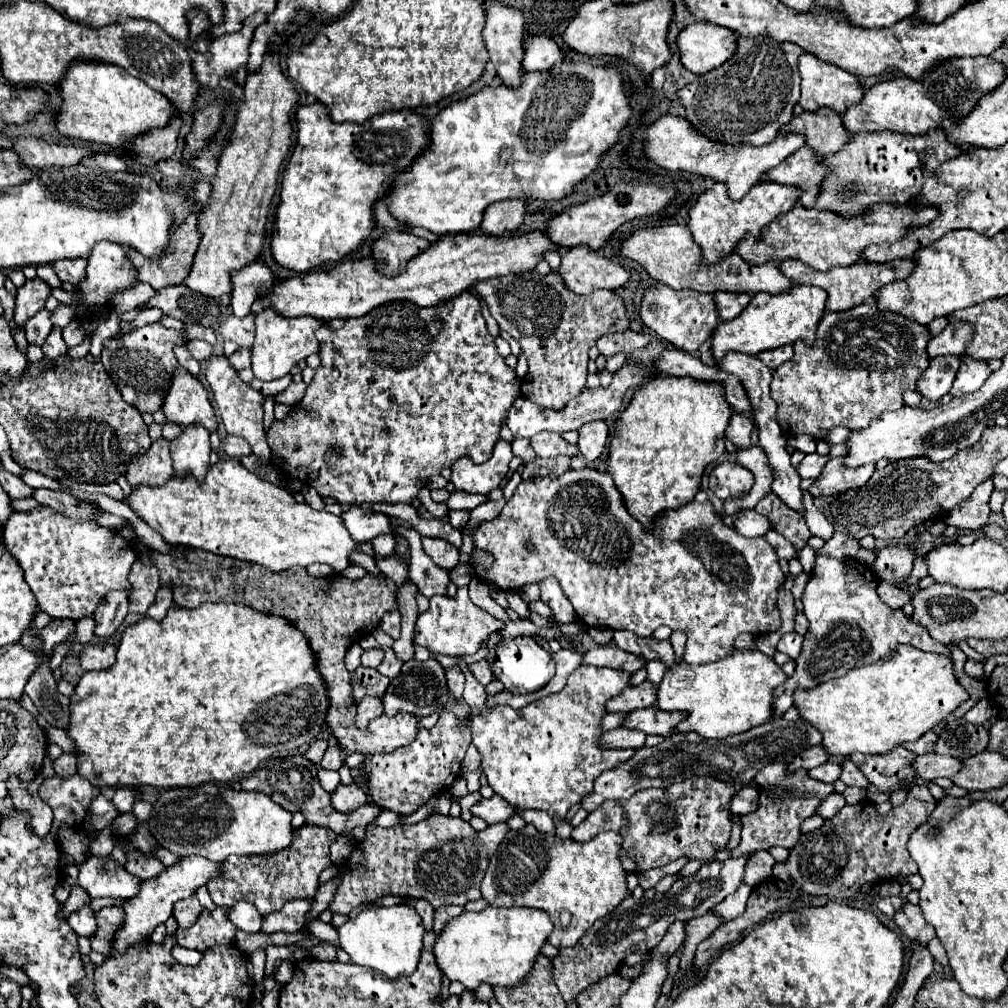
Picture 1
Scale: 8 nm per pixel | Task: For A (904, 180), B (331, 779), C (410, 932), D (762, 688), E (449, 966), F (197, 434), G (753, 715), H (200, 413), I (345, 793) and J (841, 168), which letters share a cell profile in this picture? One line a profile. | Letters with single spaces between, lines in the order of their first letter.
A J
B
C
D G
E
F
H
I

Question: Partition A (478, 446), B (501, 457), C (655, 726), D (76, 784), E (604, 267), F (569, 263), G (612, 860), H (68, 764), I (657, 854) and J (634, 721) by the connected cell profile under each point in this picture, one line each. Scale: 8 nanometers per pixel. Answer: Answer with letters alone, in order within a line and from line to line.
A
B
C J
D
E F
G
H
I

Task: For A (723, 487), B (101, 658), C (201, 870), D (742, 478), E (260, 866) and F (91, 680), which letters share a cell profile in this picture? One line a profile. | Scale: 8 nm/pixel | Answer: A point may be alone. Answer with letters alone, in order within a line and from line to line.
A D
B
C
E
F

